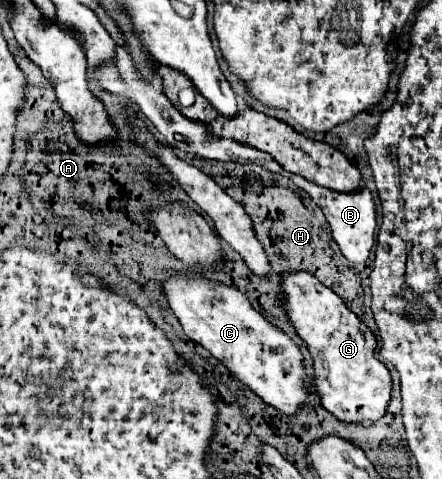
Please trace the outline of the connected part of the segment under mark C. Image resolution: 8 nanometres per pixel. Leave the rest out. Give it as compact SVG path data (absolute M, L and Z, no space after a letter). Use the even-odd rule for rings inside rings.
M202 275L196 279L170 277L170 281L164 283L164 293L184 333L192 341L200 343L210 355L222 361L244 385L260 395L264 403L288 417L298 413L308 397L302 353L286 333L252 309L248 299L236 287L208 281Z

